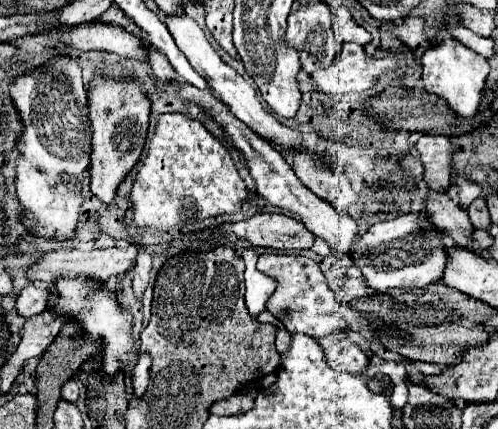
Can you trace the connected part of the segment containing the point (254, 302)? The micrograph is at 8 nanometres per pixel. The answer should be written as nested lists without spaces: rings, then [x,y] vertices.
[[[245,247],[241,257],[247,267],[245,269],[245,305],[251,315],[259,315],[261,311],[265,311],[265,303],[271,297],[271,293],[275,291],[277,283],[273,277],[257,271],[257,267],[255,267],[257,257],[259,257],[257,251]]]

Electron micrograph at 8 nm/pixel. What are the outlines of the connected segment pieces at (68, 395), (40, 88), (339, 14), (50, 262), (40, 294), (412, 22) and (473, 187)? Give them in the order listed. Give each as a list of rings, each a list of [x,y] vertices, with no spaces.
[[[69,379],[69,381],[63,383],[63,393],[61,393],[61,397],[63,397],[65,401],[71,401],[71,403],[77,401],[77,397],[79,397],[79,387],[77,387],[77,383],[75,383],[73,379]]]
[[[55,55],[49,63],[37,67],[31,73],[15,75],[9,79],[9,97],[17,107],[17,115],[25,125],[25,131],[17,139],[17,173],[15,173],[15,189],[17,201],[21,205],[19,221],[27,227],[27,231],[35,237],[47,239],[73,239],[77,221],[83,205],[83,181],[85,171],[91,163],[91,123],[89,123],[89,103],[87,91],[81,77],[81,67],[77,57],[73,55]]]
[[[339,7],[333,15],[333,29],[335,29],[335,35],[339,41],[355,41],[355,43],[361,43],[361,45],[367,45],[371,41],[371,35],[353,21],[351,13],[345,9],[345,7]]]
[[[133,245],[127,247],[113,247],[113,249],[91,249],[91,251],[78,251],[77,249],[57,249],[57,251],[49,251],[41,257],[37,257],[25,271],[25,277],[33,283],[49,283],[57,279],[57,277],[78,277],[80,275],[91,275],[93,279],[111,279],[117,277],[125,271],[129,271],[135,261],[137,251],[133,251]]]
[[[35,285],[23,287],[21,293],[17,295],[17,303],[15,303],[17,315],[21,315],[25,319],[39,315],[47,307],[47,297],[49,297],[49,293],[45,287],[35,287]]]
[[[405,17],[405,19],[401,19],[401,23],[395,23],[395,29],[393,29],[393,33],[413,51],[413,55],[417,59],[421,59],[421,55],[433,45],[425,37],[423,25],[425,25],[425,21],[421,17]]]
[[[457,175],[455,177],[455,185],[459,187],[459,205],[463,209],[469,207],[481,195],[481,185],[469,181],[465,175]]]

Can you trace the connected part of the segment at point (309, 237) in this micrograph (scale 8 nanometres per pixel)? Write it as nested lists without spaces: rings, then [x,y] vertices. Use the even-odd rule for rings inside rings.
[[[261,213],[241,223],[225,223],[223,231],[235,233],[253,247],[267,249],[311,249],[315,235],[307,227],[287,215]]]

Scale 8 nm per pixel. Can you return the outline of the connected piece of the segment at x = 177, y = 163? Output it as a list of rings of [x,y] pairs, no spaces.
[[[161,115],[149,153],[133,185],[133,223],[139,231],[169,229],[195,223],[221,213],[239,211],[247,189],[239,177],[229,151],[199,121],[187,115]]]

